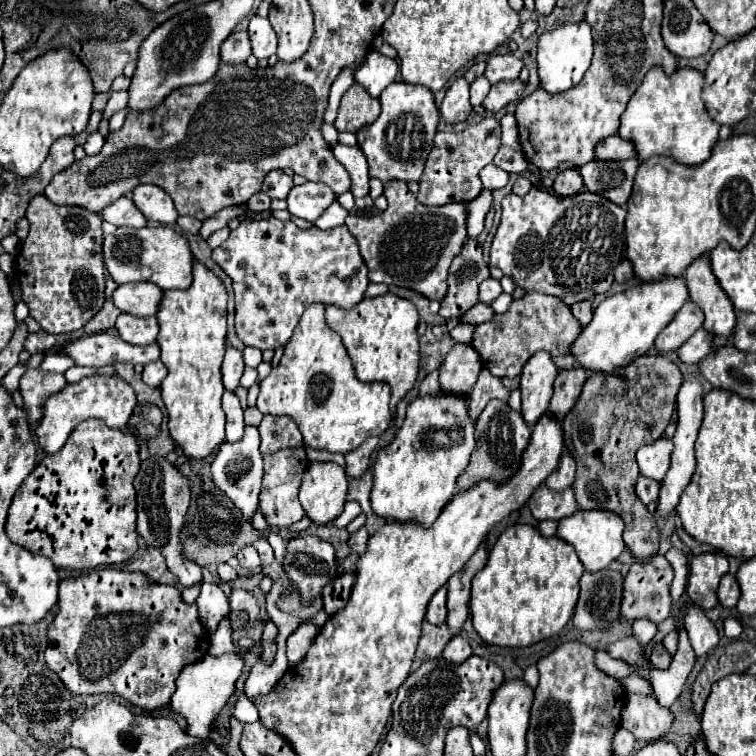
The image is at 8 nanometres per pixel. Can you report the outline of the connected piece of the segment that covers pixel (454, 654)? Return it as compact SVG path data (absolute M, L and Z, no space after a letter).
M455 635L443 649L443 659L449 663L461 665L467 657L471 657L471 653L473 651L471 651L471 645L467 643L467 639L463 639L461 635Z

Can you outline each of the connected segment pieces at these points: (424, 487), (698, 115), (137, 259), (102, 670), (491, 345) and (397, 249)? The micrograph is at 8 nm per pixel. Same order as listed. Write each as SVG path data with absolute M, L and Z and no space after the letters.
M437 393L417 397L409 407L401 429L397 431L393 443L377 451L373 463L373 489L371 489L371 507L379 517L397 519L397 521L417 521L421 525L431 525L441 509L449 503L455 493L457 477L467 467L467 459L475 447L475 419L469 415L469 397L457 393Z
M661 67L649 69L643 83L631 97L627 111L621 117L619 135L635 143L639 161L653 155L671 155L685 165L697 165L709 159L713 145L719 139L719 123L715 123L701 99L705 75L693 67L679 67L667 75Z
M119 227L115 235L105 237L103 243L105 267L115 283L133 283L143 281L143 267L151 271L151 281L161 289L185 289L191 285L191 249L183 235L173 231L171 227L143 227L143 229L127 229Z
M99 569L79 577L69 577L59 583L57 615L47 629L45 661L55 671L65 687L77 695L115 693L129 703L151 711L167 705L175 693L175 679L187 663L195 663L209 649L209 639L201 637L201 619L197 605L181 599L175 585L161 585L139 571Z
M527 293L525 297L515 299L505 313L495 315L493 321L479 325L471 345L475 347L475 351L479 351L483 367L489 367L489 371L495 377L513 379L521 373L527 359L541 349L551 353L559 369L573 369L577 361L575 355L569 351L569 347L579 337L581 329L583 327L571 315L569 305L565 305L559 297L543 293Z
M399 179L385 183L385 197L389 199L389 207L383 213L373 217L349 215L345 221L359 241L361 257L369 269L369 279L373 283L415 289L429 299L443 299L447 293L449 267L467 241L469 201L425 207L415 199L407 183Z

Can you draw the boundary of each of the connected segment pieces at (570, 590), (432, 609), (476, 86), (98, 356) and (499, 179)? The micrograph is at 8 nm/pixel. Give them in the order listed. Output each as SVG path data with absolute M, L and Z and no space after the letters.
M513 525L501 533L493 551L489 553L487 565L473 577L471 589L471 617L477 635L485 643L499 647L527 647L539 643L551 635L557 635L565 623L571 619L577 597L579 597L579 579L583 575L581 561L573 545L565 543L559 537L543 537L531 525Z
M441 587L441 589L433 595L433 599L429 601L429 607L427 607L427 621L429 621L429 623L433 623L433 625L445 623L445 617L447 617L445 599L447 599L447 587Z
M477 77L473 83L471 83L471 105L477 107L483 103L483 99L487 97L491 89L491 83L487 83L485 77Z
M95 333L59 347L57 353L71 357L77 367L101 369L101 367L115 367L117 363L145 367L147 363L159 359L159 345L153 343L145 347L135 347L125 343L119 335Z
M487 165L487 167L481 171L481 181L483 181L483 187L485 187L485 189L505 187L505 185L507 185L507 179L509 179L509 173L503 173L503 169L499 169L499 167L495 167L495 165Z

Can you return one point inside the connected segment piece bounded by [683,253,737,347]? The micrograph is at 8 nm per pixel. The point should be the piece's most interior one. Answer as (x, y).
(720, 319)

